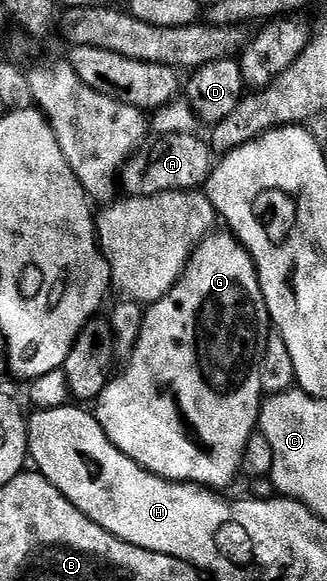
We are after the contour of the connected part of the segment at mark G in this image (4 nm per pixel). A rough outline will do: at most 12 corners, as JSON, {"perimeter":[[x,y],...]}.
{"perimeter":[[229,231],[145,309],[93,414],[144,470],[226,490],[271,331]]}

